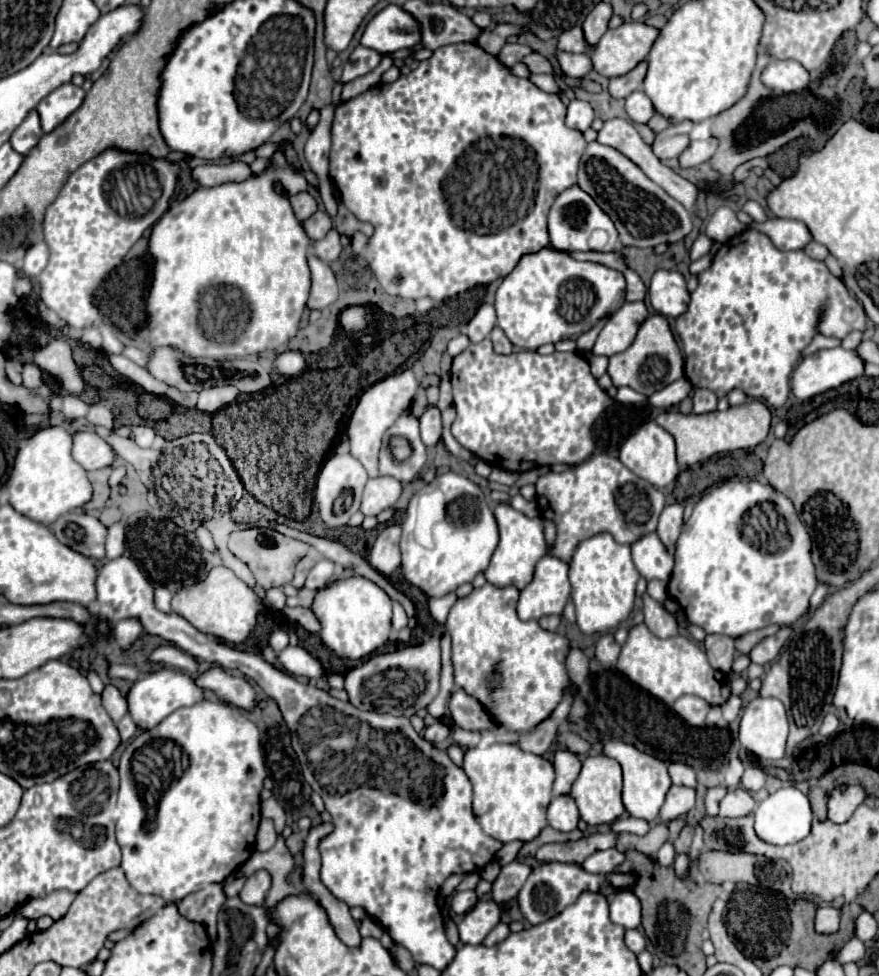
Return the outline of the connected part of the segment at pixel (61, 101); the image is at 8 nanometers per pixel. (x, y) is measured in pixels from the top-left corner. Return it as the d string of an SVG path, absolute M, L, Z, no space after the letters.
M65 83L39 101L37 113L41 117L41 127L45 133L51 133L57 125L61 125L73 111L81 107L85 99L85 91L77 85Z

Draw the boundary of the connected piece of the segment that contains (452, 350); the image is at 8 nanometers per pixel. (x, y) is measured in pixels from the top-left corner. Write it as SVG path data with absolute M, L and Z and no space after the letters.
M459 335L459 337L455 337L455 339L451 339L451 341L449 341L447 353L449 353L451 357L455 357L455 355L463 353L467 347L469 347L469 339L467 339L465 335Z

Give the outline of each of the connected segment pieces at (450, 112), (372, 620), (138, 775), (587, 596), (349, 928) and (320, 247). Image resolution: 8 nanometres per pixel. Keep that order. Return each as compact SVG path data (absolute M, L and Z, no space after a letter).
M477 43L443 45L437 51L433 51L433 55L429 59L421 61L419 67L415 71L411 71L407 77L399 77L393 83L379 83L379 85L367 89L365 93L341 103L335 111L335 119L333 119L333 127L331 127L331 157L329 157L331 167L329 167L329 173L331 173L331 179L341 193L343 205L359 221L367 221L375 229L371 237L367 237L363 233L355 233L351 239L351 247L357 255L361 255L369 263L369 267L371 267L373 275L377 277L377 281L381 283L383 291L387 291L389 295L399 295L403 299L426 297L426 306L418 305L417 307L418 312L424 314L435 307L435 302L429 297L433 297L435 301L443 301L443 299L453 297L457 293L463 293L475 285L489 285L497 279L507 277L517 267L517 263L523 255L537 253L543 247L547 247L549 245L547 213L549 213L555 197L561 191L565 191L577 183L579 159L587 147L587 141L583 139L581 131L565 127L565 111L567 111L567 107L559 99L559 95L549 95L549 93L541 91L535 83L531 83L529 79L515 77L511 73L511 69L497 59L497 55L483 51Z
M351 577L327 585L317 593L313 613L321 621L321 641L341 659L363 659L387 643L391 633L391 599L365 577Z
M201 701L191 707L181 707L175 713L171 713L161 725L157 725L151 731L143 731L139 737L135 737L123 751L121 763L119 763L119 797L117 797L117 811L119 819L116 825L116 840L123 853L121 869L127 875L129 885L139 893L151 893L165 899L165 903L177 903L183 897L203 889L211 883L223 883L231 873L235 873L255 851L255 833L259 827L259 793L263 789L263 781L267 777L265 757L261 749L261 737L259 729L253 721L249 721L237 707L225 705L225 703L213 703L213 701Z
M599 533L577 545L569 567L569 579L573 585L571 599L579 629L587 635L617 629L633 611L635 587L639 581L639 573L631 559L631 547L617 543L609 533Z
M321 823L315 829L309 831L307 841L305 841L305 869L303 869L303 881L307 885L307 891L325 907L329 921L337 933L337 937L349 945L349 947L359 947L361 945L361 933L357 923L353 921L349 907L339 901L323 883L319 877L321 869L321 857L319 857L319 841L327 837L333 831L331 823Z
M331 229L331 231L325 235L325 239L315 241L315 243L311 245L311 251L313 251L317 257L321 257L321 261L325 261L325 263L335 261L335 259L339 257L339 253L341 253L341 237L339 237L339 233L337 233L335 229Z

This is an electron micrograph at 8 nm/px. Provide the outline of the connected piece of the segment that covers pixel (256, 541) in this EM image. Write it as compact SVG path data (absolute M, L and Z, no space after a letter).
M251 527L251 529L243 529L243 531L231 533L229 551L235 557L239 557L243 563L249 565L249 569L253 571L257 583L263 589L273 589L273 587L283 587L283 585L291 583L293 569L295 569L297 561L309 553L309 545L303 543L303 541L285 537L285 535L277 533L275 529L257 529L257 527Z

